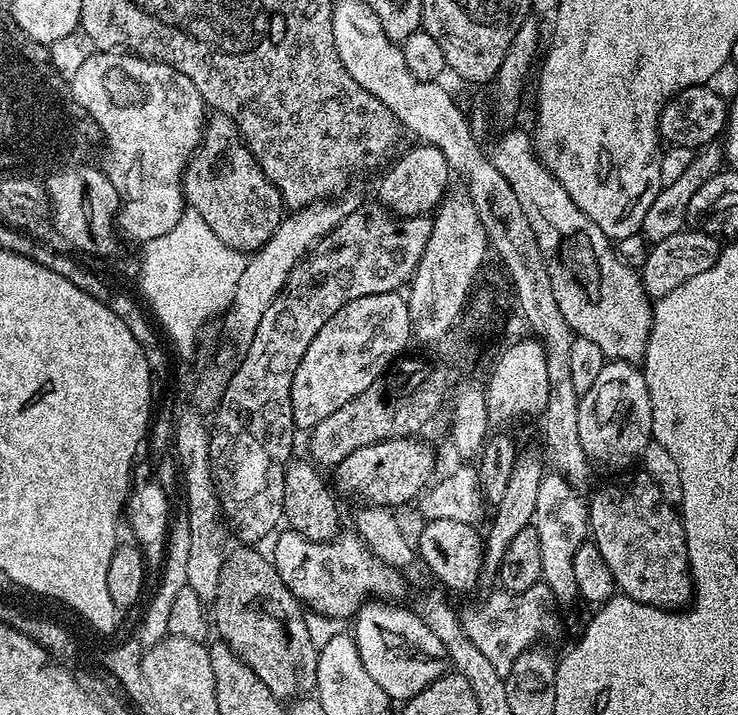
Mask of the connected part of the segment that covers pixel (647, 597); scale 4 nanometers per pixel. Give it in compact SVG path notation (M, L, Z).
M647 478L621 488L608 484L598 489L588 502L590 540L602 550L602 558L606 558L606 566L610 566L610 574L614 574L616 587L623 595L640 606L676 610L687 605L694 596L688 567L688 543L684 521L675 507L665 507L664 520L668 525L660 528L656 521L659 503L656 485Z

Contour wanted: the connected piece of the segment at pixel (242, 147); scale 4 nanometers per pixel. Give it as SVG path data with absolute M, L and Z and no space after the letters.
M222 111L212 115L207 117L200 147L192 153L185 169L186 192L191 207L223 244L238 253L252 254L278 229L286 215L286 205L279 190L260 168L256 155L248 149L235 120Z

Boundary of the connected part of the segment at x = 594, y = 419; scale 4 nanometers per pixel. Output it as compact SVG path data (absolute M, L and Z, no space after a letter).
M626 362L605 363L594 386L581 397L578 414L578 434L583 452L593 463L610 468L626 468L639 461L645 446L653 439L652 399L648 383L639 367Z

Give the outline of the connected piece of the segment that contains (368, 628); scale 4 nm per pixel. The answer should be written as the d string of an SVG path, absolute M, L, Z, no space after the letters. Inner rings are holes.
M392 602L365 603L354 620L354 637L361 652L362 662L375 682L380 680L385 688L390 686L397 676L404 681L415 681L417 689L422 689L439 676L445 675L446 668L440 665L440 660L436 656L419 656L416 653L430 648L430 644L422 640L424 623L413 609L411 612L408 608L400 607L404 606L397 606ZM407 628L412 628L412 632L404 632Z

